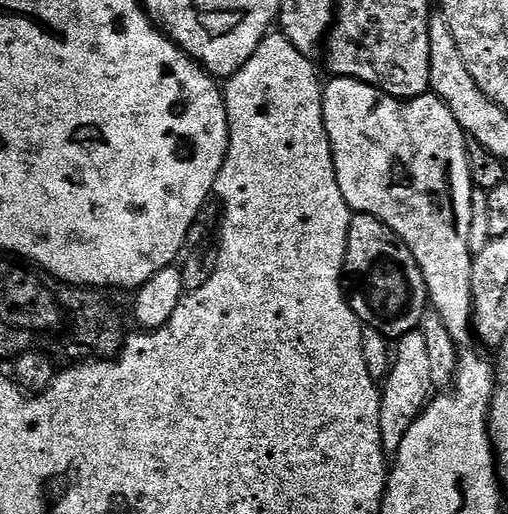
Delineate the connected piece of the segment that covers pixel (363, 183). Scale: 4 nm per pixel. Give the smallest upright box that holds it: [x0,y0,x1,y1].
[323,76,475,330]

